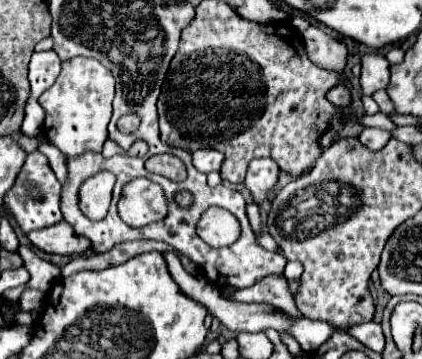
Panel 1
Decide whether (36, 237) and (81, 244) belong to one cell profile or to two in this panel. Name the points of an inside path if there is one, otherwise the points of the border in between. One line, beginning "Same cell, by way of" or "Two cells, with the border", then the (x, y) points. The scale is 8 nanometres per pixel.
Same cell, by way of (77, 248)

